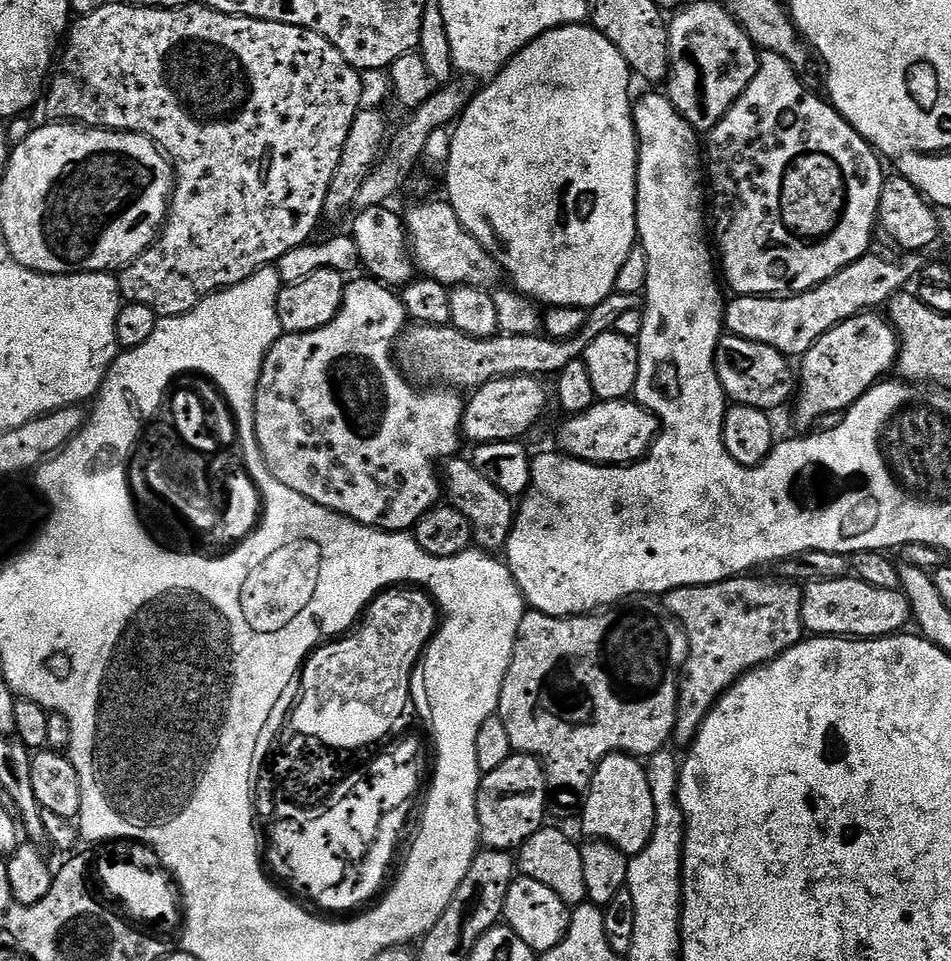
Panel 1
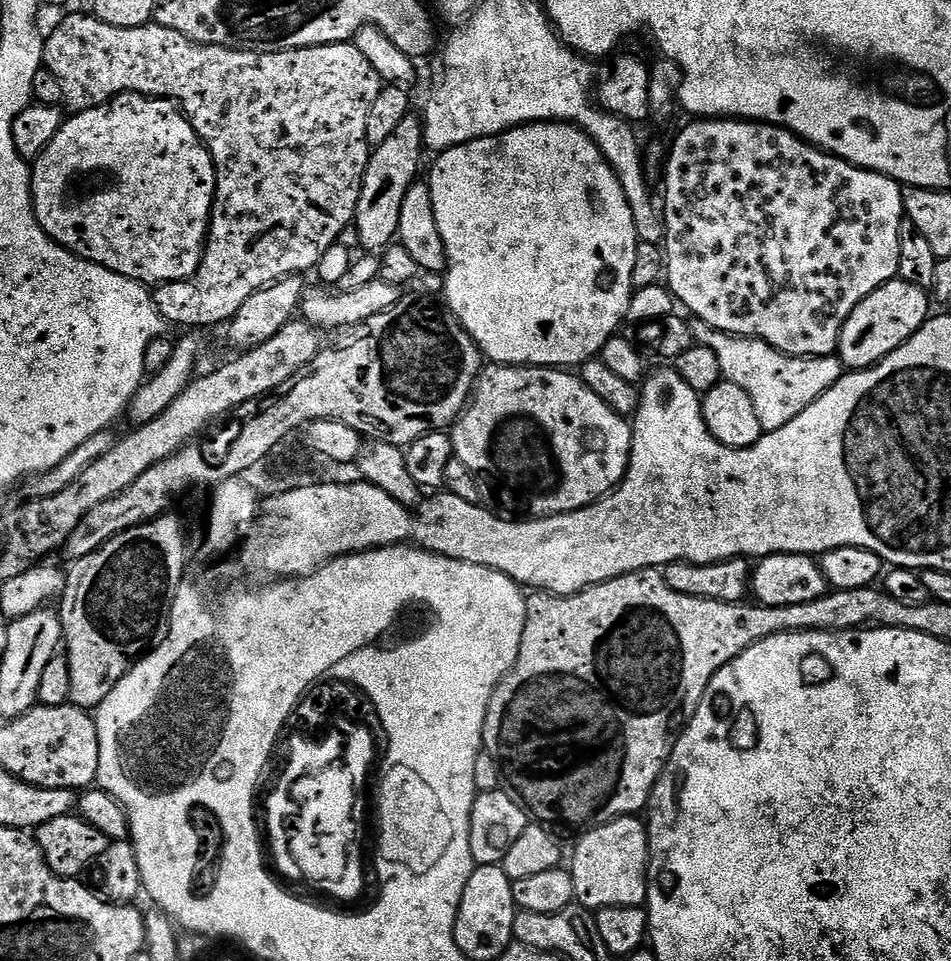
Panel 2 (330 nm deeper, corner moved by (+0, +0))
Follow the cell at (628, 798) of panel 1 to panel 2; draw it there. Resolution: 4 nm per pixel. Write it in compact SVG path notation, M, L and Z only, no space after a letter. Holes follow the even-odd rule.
M619 816L597 828L587 829L576 844L570 871L575 903L599 910L614 906L641 907L648 899L648 829L643 819Z

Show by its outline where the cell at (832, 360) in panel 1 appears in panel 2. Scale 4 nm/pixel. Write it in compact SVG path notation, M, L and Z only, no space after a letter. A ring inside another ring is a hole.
M897 278L874 290L874 294L862 298L862 302L854 306L850 318L846 318L840 331L840 363L848 370L873 368L875 364L880 364L929 319L928 296L925 289L910 286L910 282Z

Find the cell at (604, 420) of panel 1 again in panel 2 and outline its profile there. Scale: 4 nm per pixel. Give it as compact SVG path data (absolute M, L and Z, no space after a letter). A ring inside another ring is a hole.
M488 366L480 373L480 378L476 382L475 389L470 397L470 403L464 409L459 420L452 425L450 435L452 437L452 450L459 467L468 469L473 474L479 472L489 472L496 480L501 480L522 503L528 507L527 515L532 518L542 516L557 516L563 512L573 512L579 508L592 504L595 500L600 500L608 495L621 480L628 470L628 459L632 457L634 447L634 428L632 428L625 417L619 416L590 386L581 382L579 375L573 374L568 370L559 368L542 368L539 366Z

